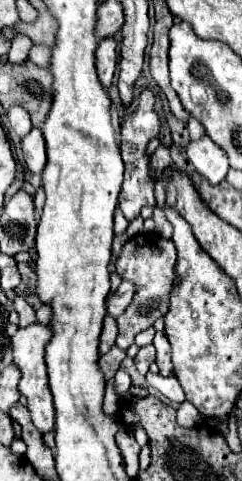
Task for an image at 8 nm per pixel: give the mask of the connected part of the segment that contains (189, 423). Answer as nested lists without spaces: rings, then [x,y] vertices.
[[[183,401],[177,409],[177,423],[183,425],[183,427],[195,427],[199,423],[201,415],[199,411],[189,403],[189,401]]]

